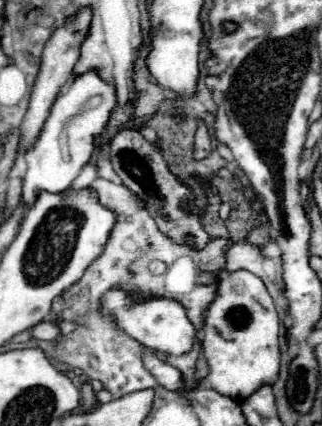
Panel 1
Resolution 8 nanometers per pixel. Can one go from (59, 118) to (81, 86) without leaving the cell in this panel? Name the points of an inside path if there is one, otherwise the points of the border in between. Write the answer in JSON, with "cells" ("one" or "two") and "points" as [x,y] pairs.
{"cells":"one","points":[[71,102]]}

